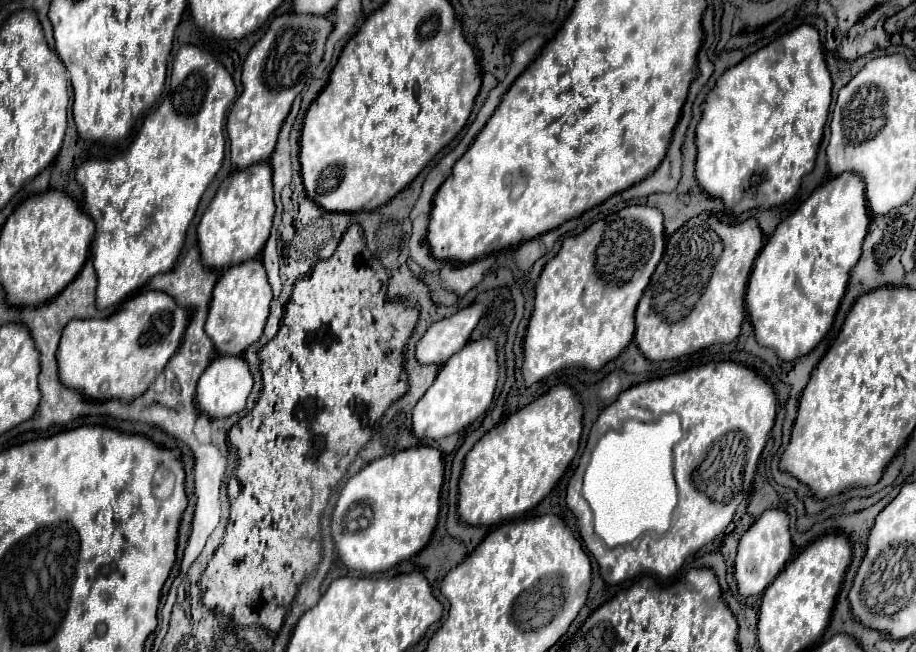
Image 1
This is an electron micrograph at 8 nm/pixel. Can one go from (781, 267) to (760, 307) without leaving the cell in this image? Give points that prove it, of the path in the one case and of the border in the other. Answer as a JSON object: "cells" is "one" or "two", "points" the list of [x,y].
{"cells":"one","points":[[766,288]]}

